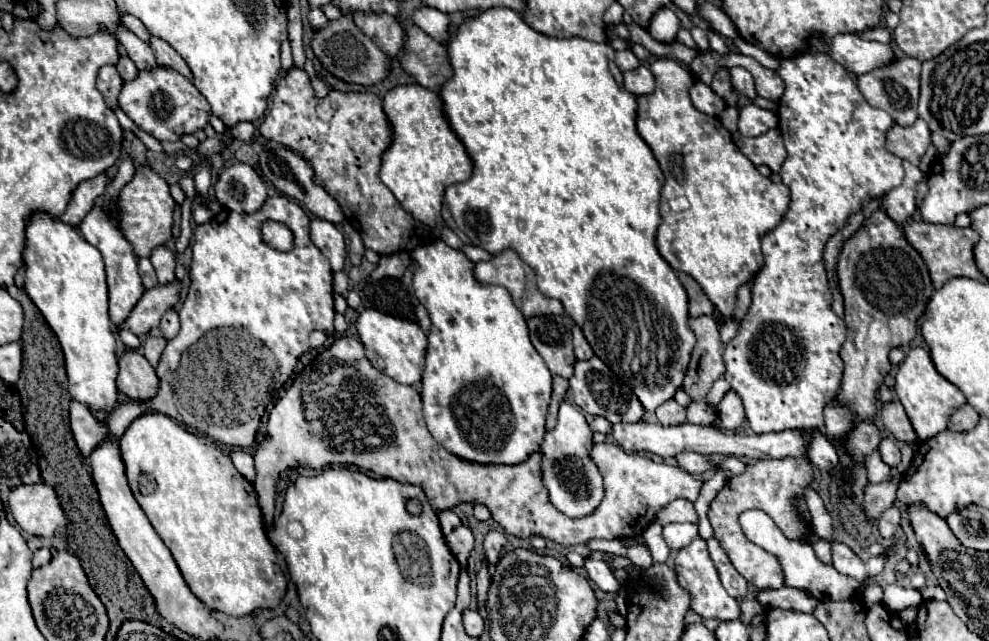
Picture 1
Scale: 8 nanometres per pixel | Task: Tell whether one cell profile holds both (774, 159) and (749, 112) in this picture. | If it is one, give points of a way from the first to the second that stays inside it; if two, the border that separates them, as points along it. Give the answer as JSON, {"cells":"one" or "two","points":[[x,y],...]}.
{"cells":"two","points":[[738,132],[740,132],[740,136],[759,137],[759,135],[764,135],[765,133],[768,133],[771,129],[778,128]]}

